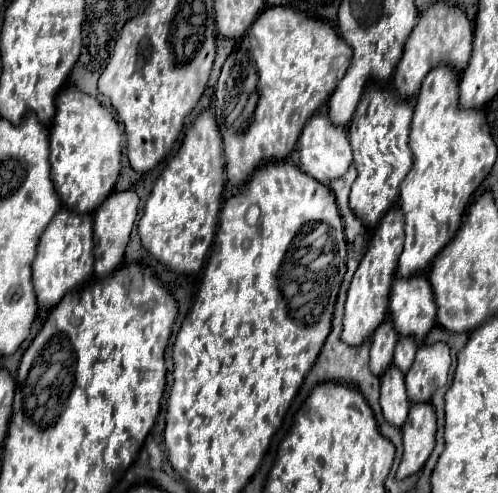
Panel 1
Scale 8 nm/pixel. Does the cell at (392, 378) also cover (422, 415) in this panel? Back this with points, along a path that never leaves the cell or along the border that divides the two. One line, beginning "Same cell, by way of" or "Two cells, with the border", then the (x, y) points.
Two cells, with the border (401, 429), (402, 426), (406, 423), (406, 418), (409, 417), (409, 409), (411, 408), (411, 404)

